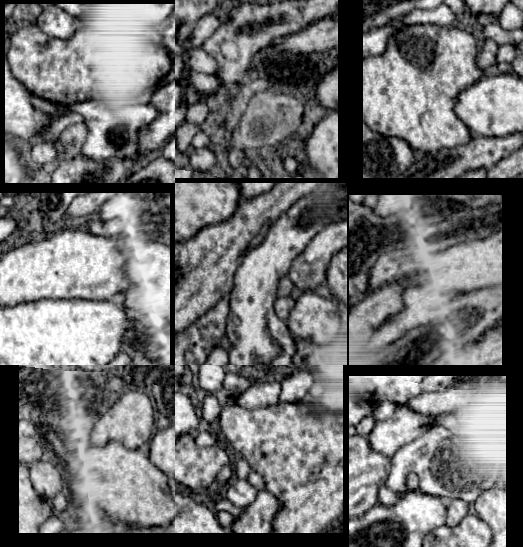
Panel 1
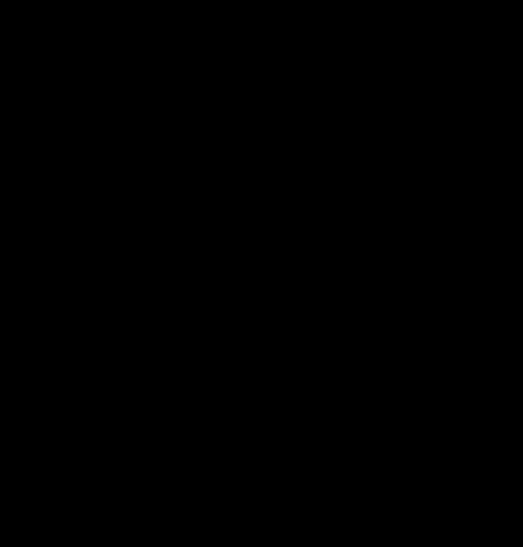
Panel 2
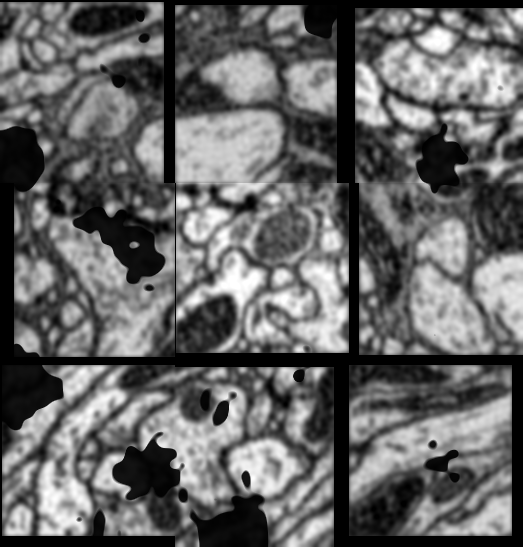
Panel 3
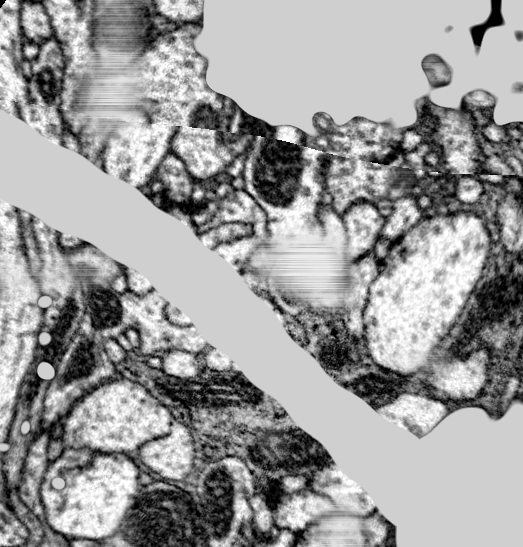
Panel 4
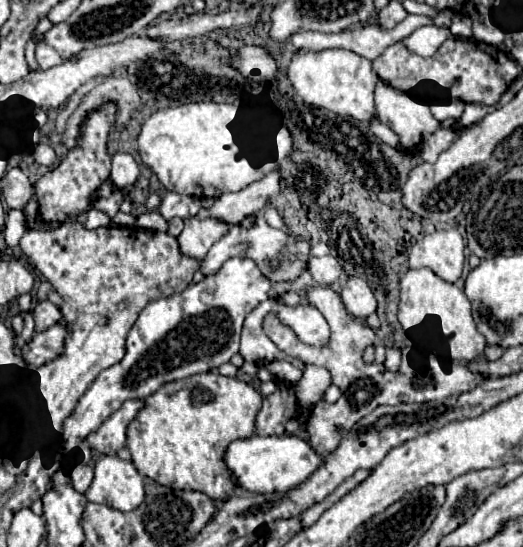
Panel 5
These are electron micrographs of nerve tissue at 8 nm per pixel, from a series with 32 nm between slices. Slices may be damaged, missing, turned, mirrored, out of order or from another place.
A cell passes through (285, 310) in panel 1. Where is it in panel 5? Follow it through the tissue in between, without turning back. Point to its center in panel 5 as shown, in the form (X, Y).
(80, 477)

